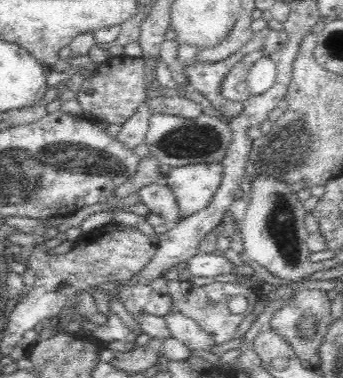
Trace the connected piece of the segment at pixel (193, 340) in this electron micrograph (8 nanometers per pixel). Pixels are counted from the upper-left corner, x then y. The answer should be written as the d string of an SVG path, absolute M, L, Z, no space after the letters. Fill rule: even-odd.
M172 310L165 316L165 324L169 329L169 336L179 340L191 350L211 350L215 343L211 337L201 330L201 327L187 315Z

